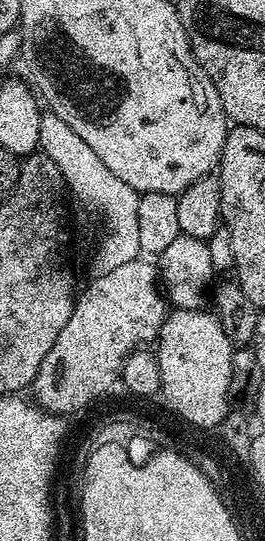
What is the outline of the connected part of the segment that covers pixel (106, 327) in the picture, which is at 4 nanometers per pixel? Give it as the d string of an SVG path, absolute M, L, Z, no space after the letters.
M139 257L135 261L127 261L127 265L111 269L111 273L90 278L85 292L76 296L71 317L67 317L67 325L63 325L63 331L51 345L51 353L43 357L43 365L39 365L39 373L35 373L31 384L31 392L33 391L34 395L32 398L41 410L46 407L52 407L54 410L73 410L83 403L88 403L93 395L97 395L113 379L114 371L117 370L117 364L125 351L137 351L156 340L165 323L167 299L159 286L158 268L154 264L152 267L148 262L152 263L148 258Z

